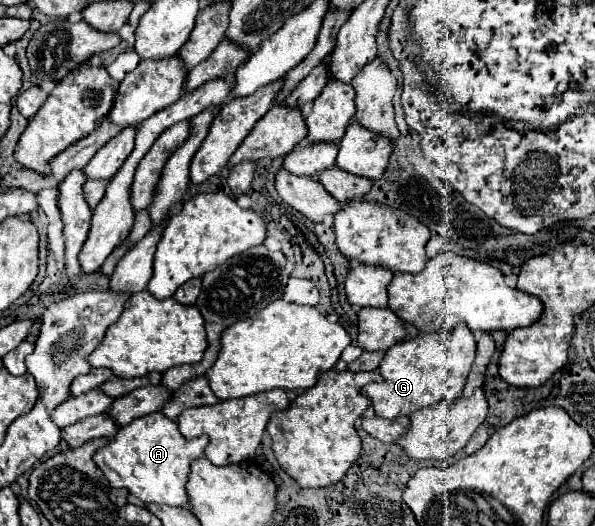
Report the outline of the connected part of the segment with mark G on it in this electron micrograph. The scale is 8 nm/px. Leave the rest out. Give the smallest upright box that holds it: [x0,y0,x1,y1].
[364,324,476,418]

